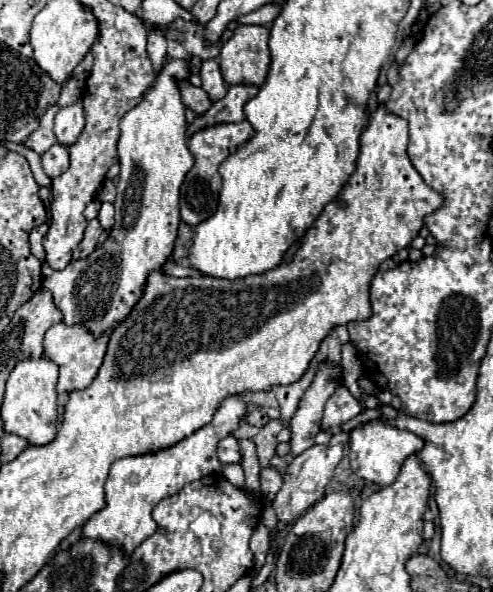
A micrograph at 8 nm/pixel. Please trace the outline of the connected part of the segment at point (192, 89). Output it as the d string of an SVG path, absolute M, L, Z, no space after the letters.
M177 80L177 86L181 90L181 100L187 108L191 108L195 114L203 114L205 110L209 110L211 100L203 92L203 88L197 88L197 86L193 86L189 82L183 82L183 80Z

